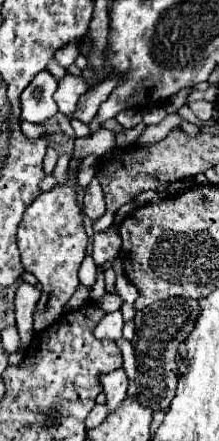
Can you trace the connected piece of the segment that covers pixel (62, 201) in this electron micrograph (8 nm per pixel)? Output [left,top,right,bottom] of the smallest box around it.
[17,157,87,331]

